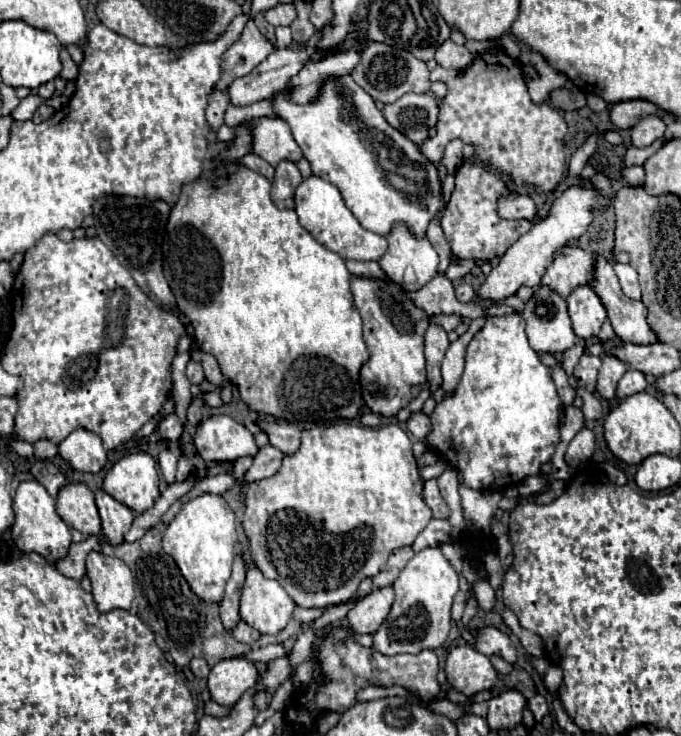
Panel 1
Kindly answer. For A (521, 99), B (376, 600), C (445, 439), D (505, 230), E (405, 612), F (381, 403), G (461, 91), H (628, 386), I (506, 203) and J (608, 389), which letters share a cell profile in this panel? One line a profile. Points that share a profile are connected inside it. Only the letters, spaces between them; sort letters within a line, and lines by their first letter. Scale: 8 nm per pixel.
A G
B
C
D
E
F
H
I
J

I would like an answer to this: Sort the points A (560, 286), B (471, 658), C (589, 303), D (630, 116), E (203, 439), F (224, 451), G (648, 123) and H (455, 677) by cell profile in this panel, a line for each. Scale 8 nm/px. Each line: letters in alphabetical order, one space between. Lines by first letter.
A
B H
C
D
E F
G

